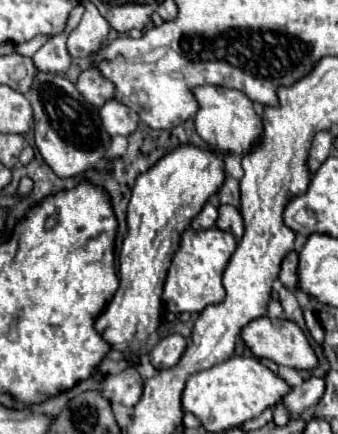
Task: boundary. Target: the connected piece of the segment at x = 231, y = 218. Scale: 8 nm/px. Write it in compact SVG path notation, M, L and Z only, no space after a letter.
M221 205L219 207L219 219L217 219L217 227L223 231L229 231L237 241L243 235L243 219L239 215L239 211L233 205Z

